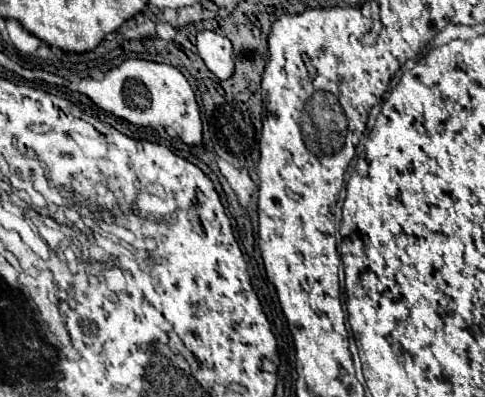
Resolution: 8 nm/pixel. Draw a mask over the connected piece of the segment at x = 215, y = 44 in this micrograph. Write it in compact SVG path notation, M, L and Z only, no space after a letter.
M199 31L197 51L213 75L219 79L229 79L233 75L233 45L227 37L215 31Z

